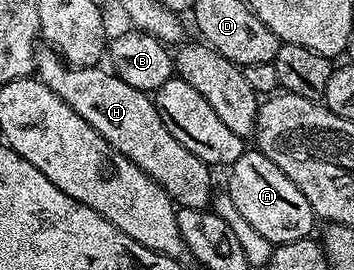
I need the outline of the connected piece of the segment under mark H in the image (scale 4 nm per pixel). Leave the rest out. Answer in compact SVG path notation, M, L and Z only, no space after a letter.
M50 46L40 47L35 54L34 75L49 86L61 102L73 106L73 110L77 110L77 114L81 114L81 118L105 138L112 152L119 152L145 170L147 177L157 182L179 208L207 208L213 196L212 169L169 134L165 122L161 122L154 99L148 93L129 86L129 82L116 76L114 71L104 68L74 68Z

